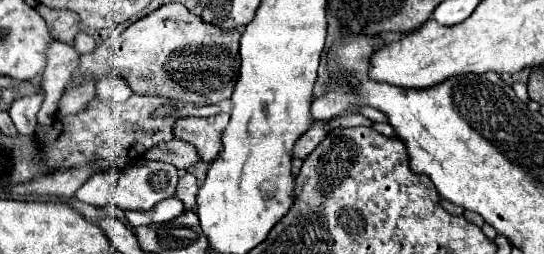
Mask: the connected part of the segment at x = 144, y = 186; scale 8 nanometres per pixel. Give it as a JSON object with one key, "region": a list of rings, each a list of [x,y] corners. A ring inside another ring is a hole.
{"region":[[[139,158],[123,170],[109,202],[121,210],[149,210],[157,202],[175,196],[179,170],[165,162]]]}

